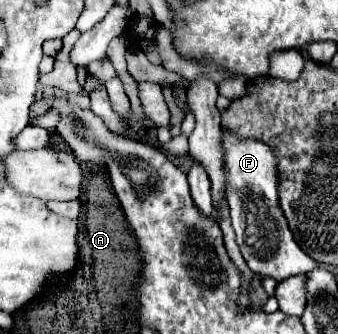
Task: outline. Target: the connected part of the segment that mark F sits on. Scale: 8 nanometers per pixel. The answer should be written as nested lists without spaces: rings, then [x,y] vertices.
[[[222,132],[226,170],[228,170],[228,204],[232,226],[236,232],[236,242],[248,264],[248,268],[260,276],[274,278],[276,282],[286,280],[292,274],[312,272],[318,262],[308,258],[294,242],[288,222],[278,206],[278,178],[276,178],[276,158],[270,146],[260,140],[240,140],[234,134]]]

